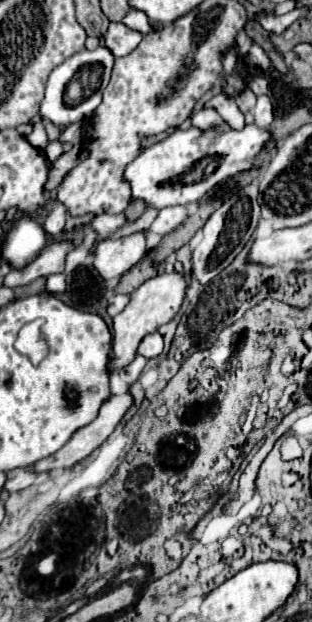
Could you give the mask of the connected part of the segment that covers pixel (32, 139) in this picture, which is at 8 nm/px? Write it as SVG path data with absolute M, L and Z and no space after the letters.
M43 123L33 125L33 131L29 135L23 135L23 137L37 149L45 149L45 145L47 145L47 133L43 131Z

